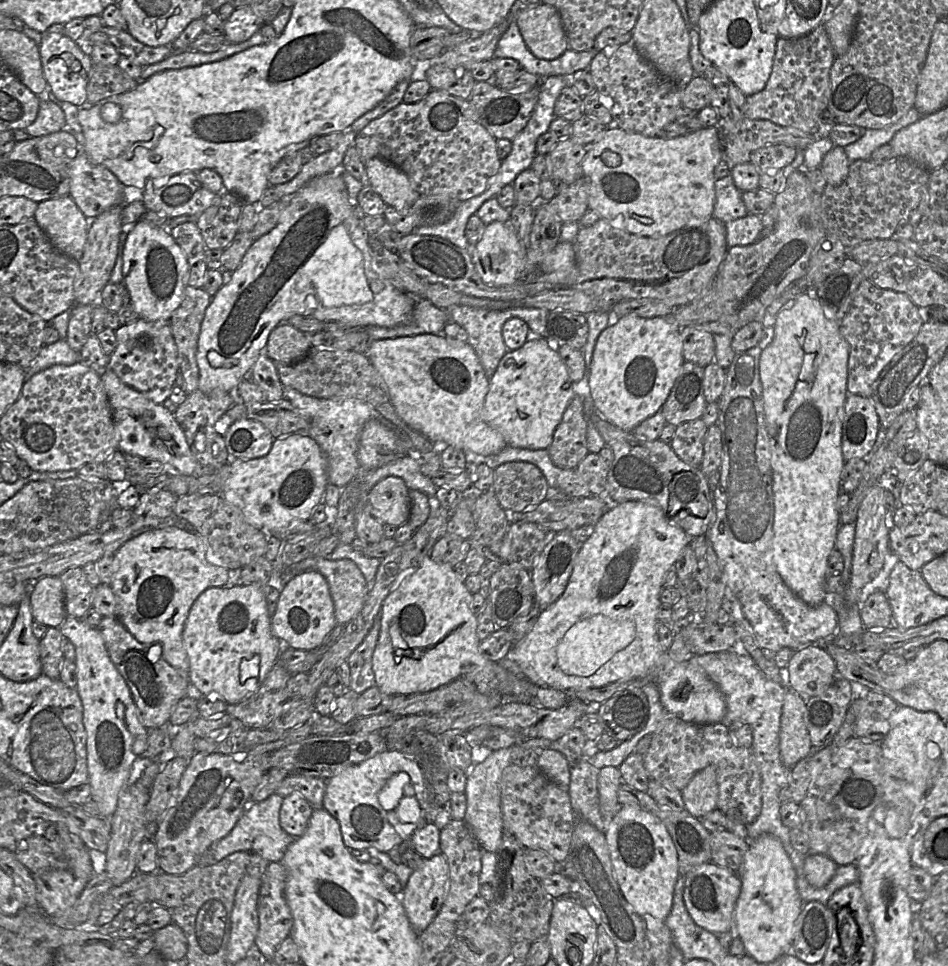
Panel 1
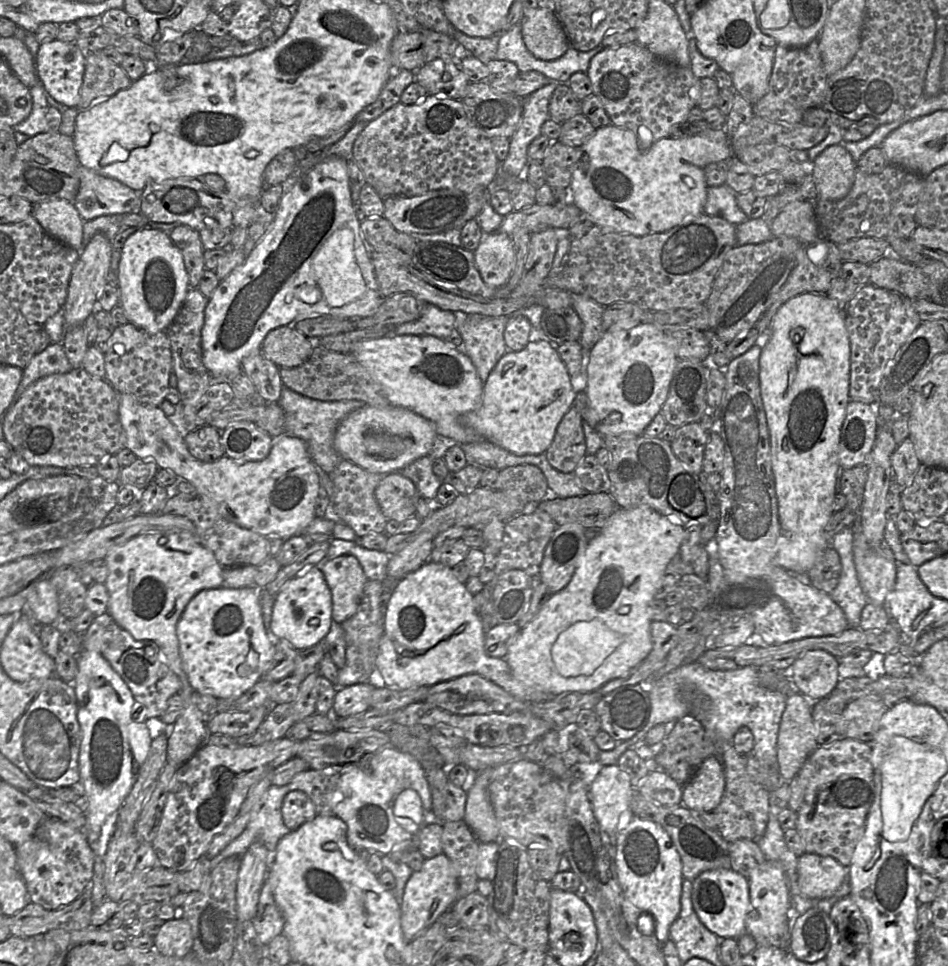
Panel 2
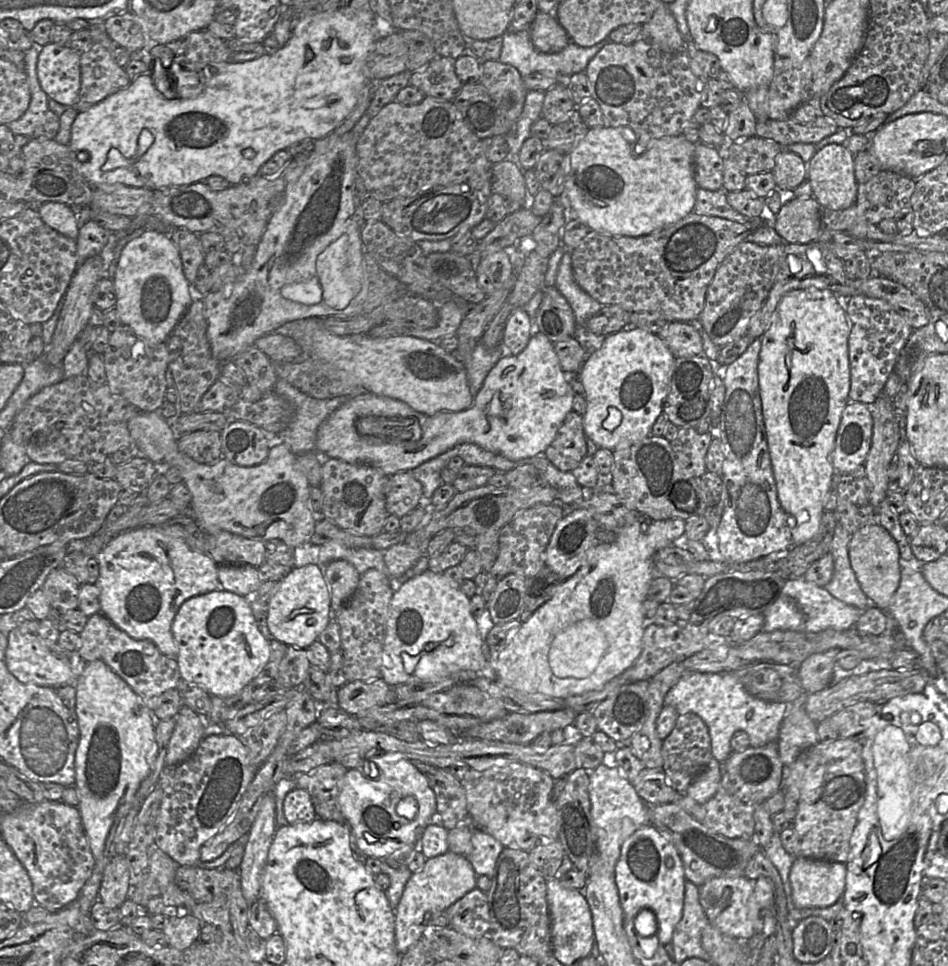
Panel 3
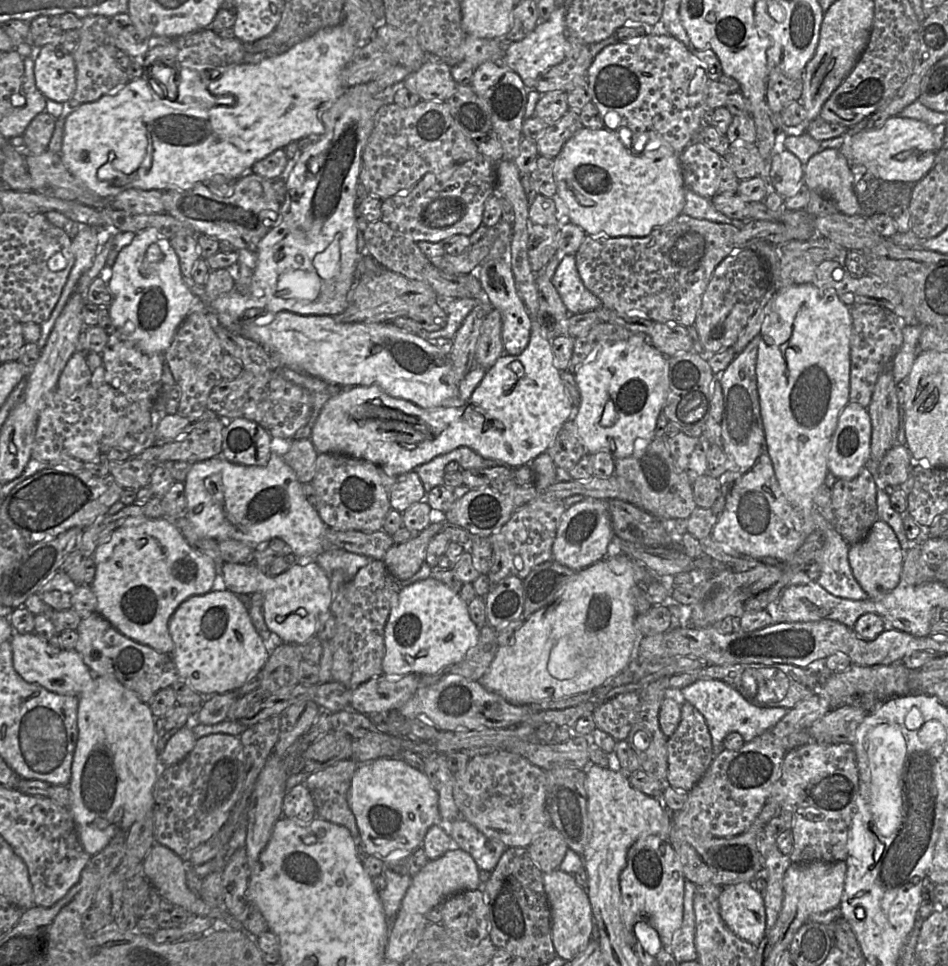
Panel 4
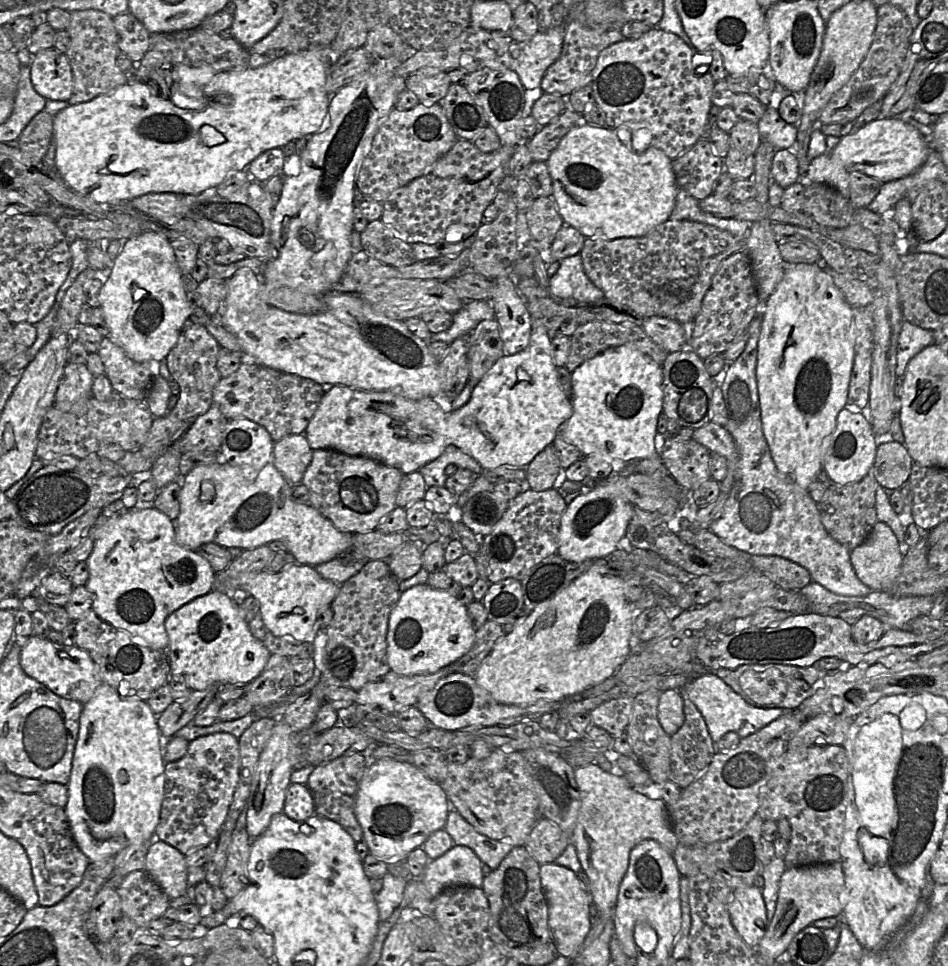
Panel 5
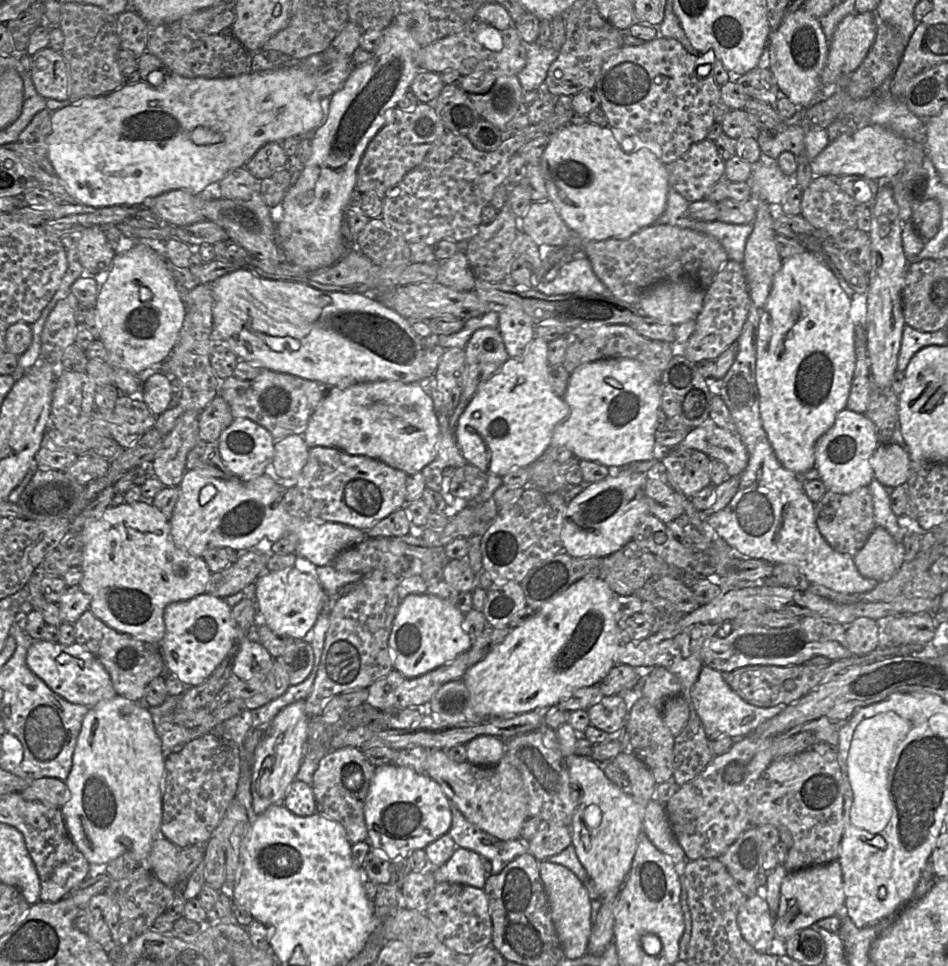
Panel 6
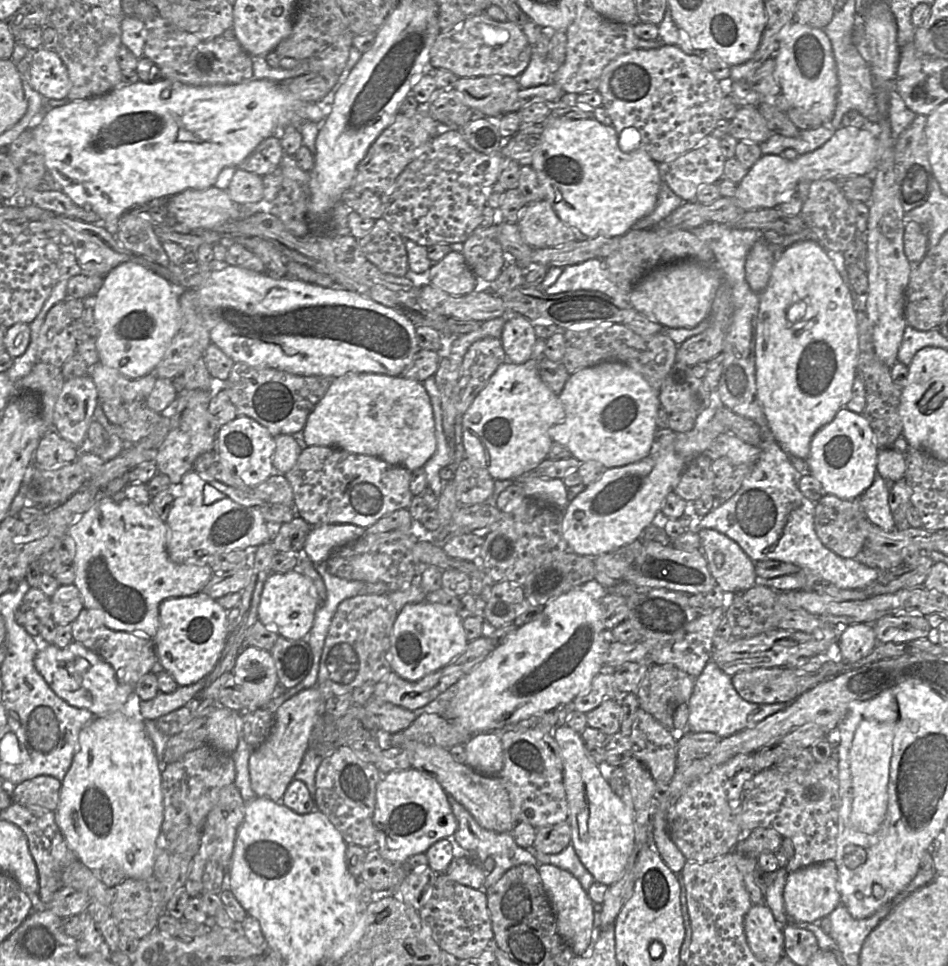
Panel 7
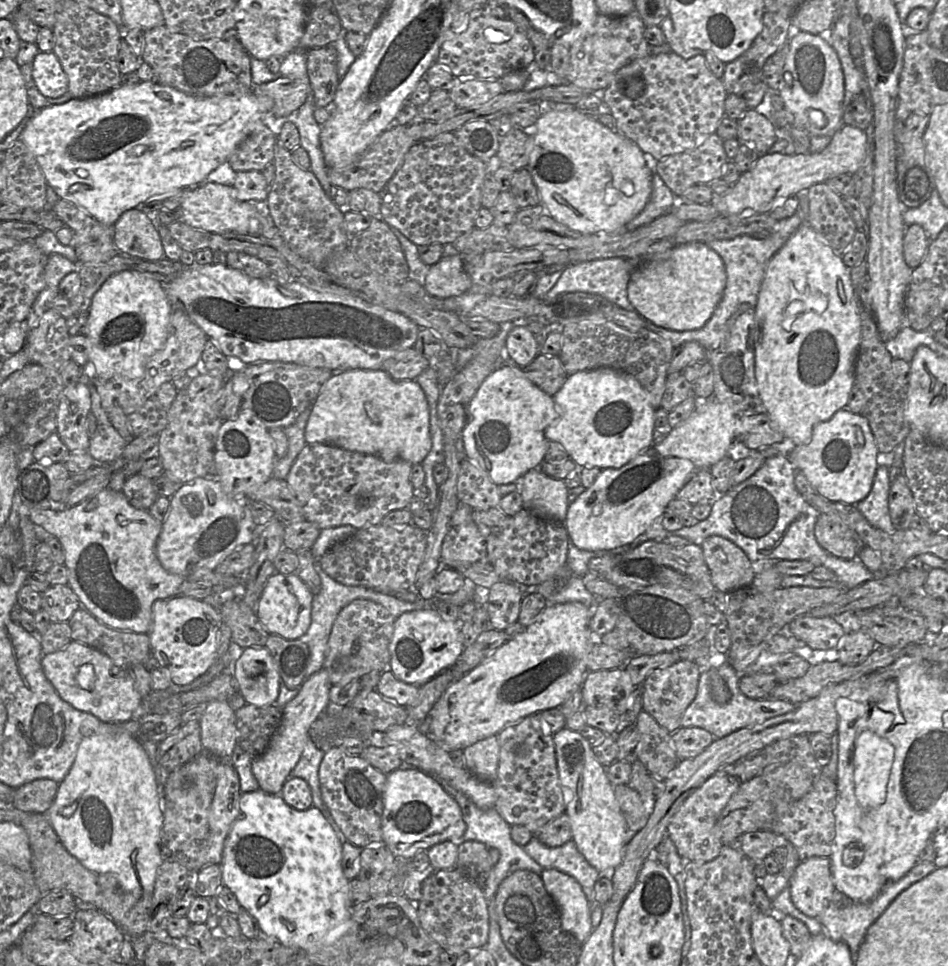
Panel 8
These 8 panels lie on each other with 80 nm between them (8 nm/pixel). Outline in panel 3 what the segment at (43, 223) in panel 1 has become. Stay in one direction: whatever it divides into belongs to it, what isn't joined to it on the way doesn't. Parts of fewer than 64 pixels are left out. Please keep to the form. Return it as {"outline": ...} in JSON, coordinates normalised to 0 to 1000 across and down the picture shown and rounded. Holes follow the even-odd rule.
{"outline":[[[47,209],[39,214],[39,218],[46,231],[61,241],[80,248],[83,232],[79,223],[79,215],[62,209]]]}

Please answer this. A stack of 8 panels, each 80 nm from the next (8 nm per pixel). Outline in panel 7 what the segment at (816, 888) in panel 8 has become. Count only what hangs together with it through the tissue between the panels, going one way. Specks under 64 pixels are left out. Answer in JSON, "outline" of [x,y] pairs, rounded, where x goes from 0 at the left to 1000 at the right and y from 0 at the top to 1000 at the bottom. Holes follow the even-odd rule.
{"outline":[[[880,890],[857,894],[830,905],[826,922],[827,940],[832,954],[852,954],[864,957],[885,936],[883,921],[884,902]]]}

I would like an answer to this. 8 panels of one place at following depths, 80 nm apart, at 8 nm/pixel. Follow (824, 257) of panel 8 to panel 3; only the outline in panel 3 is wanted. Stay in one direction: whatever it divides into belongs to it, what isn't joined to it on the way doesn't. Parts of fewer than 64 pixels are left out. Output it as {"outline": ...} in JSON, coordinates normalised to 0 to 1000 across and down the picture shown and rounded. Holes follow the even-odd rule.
{"outline":[[[835,300],[823,311],[810,341],[803,349],[801,406],[821,517],[826,528],[839,536],[835,566],[848,563],[862,553],[870,531],[870,516],[881,490],[877,470],[888,427],[897,416],[897,333],[890,315],[895,308],[884,307],[874,300]]]}

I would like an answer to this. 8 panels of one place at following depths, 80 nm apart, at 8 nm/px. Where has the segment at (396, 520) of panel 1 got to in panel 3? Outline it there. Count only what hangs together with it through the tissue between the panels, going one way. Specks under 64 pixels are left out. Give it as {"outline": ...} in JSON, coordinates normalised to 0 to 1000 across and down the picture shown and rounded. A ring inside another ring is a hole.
{"outline":[[[434,488],[418,490],[410,494],[407,527],[411,533],[424,536],[442,524],[445,512],[445,501]]]}

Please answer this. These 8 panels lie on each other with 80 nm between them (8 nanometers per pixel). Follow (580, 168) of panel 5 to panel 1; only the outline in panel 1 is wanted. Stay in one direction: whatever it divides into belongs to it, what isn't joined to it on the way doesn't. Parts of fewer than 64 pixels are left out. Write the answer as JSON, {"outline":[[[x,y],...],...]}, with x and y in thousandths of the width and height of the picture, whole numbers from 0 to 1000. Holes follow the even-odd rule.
{"outline":[[[648,128],[642,129],[638,134],[634,144],[619,151],[619,158],[614,169],[615,182],[620,184],[622,188],[621,215],[629,217],[634,223],[634,227],[640,228],[646,235],[656,237],[672,244],[695,245],[723,235],[735,235],[752,226],[751,223],[755,207],[753,176],[763,165],[759,131],[741,133],[733,138],[722,139],[711,144],[698,144],[665,138],[652,131],[648,133]]]}

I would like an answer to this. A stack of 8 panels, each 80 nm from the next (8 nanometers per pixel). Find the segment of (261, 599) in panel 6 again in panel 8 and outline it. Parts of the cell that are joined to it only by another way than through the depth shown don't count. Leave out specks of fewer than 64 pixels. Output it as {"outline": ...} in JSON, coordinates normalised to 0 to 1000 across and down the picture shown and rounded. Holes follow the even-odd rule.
{"outline":[[[290,592],[284,597],[270,628],[276,648],[285,657],[293,657],[302,663],[313,663],[322,657],[328,646],[331,616],[312,595]]]}

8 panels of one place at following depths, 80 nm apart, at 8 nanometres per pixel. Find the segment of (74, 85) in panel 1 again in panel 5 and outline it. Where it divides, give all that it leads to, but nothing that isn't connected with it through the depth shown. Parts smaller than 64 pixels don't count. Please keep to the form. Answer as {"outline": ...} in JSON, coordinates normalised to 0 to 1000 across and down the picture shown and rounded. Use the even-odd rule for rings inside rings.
{"outline":[[[57,49],[42,52],[32,66],[37,94],[49,104],[72,105],[78,91],[77,76],[70,55]]]}

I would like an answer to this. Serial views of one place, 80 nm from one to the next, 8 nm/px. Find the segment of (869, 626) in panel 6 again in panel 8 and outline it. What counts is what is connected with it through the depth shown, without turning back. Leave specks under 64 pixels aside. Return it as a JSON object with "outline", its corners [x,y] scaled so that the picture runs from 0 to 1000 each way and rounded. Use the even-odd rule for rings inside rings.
{"outline":[[[910,651],[892,655],[882,672],[884,684],[890,688],[903,688],[909,685],[924,670],[924,664]]]}

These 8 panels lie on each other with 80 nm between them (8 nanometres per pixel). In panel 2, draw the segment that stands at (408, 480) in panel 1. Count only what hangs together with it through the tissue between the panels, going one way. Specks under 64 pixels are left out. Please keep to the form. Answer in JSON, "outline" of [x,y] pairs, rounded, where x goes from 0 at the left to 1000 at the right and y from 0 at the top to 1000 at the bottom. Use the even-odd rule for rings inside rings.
{"outline":[[[447,472],[429,481],[425,486],[415,490],[422,490],[435,497],[442,509],[443,514],[457,517],[466,502],[466,496],[457,489],[457,476],[454,472]]]}

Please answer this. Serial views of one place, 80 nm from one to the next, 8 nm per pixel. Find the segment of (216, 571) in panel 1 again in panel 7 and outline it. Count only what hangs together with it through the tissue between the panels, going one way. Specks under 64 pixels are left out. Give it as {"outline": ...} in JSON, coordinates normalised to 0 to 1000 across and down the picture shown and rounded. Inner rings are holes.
{"outline":[[[117,514],[101,517],[99,522],[72,548],[80,564],[76,586],[78,606],[83,611],[89,629],[97,631],[112,649],[121,653],[151,653],[161,660],[168,649],[168,626],[179,619],[209,615],[222,600],[222,586],[186,584],[178,578],[175,565],[176,545],[157,523],[149,523],[134,514],[120,520]]]}

